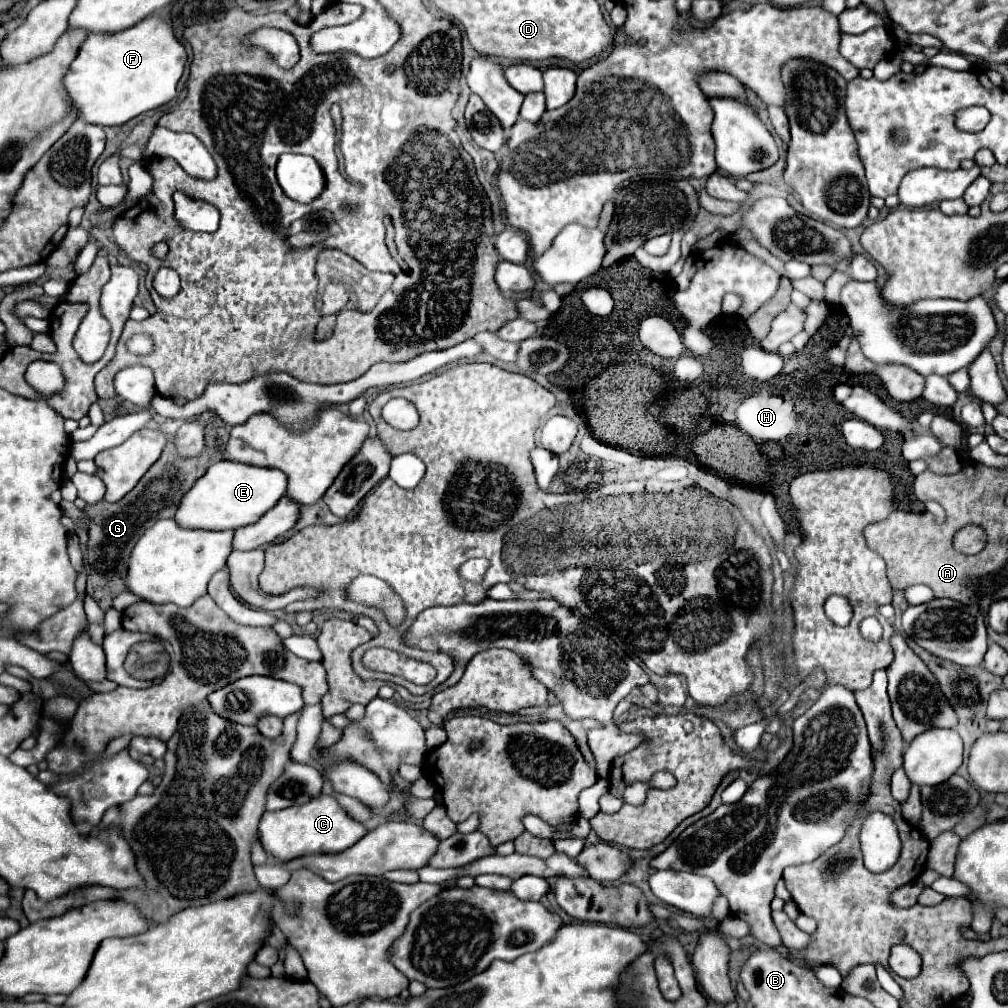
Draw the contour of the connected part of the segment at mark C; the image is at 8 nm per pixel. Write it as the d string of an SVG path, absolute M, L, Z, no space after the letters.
M319 795L305 805L287 807L281 811L265 811L259 823L259 841L277 863L287 863L287 859L297 859L299 855L323 855L343 851L357 843L363 835L365 827L353 821L329 795Z

